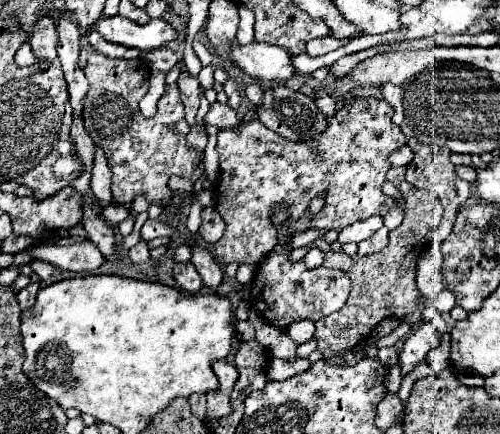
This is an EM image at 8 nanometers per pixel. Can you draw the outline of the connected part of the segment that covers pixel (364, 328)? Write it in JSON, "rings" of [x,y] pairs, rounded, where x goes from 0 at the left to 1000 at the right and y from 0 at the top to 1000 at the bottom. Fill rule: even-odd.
{"rings":[[[782,387],[774,396],[774,415],[790,424],[790,433],[802,442],[802,456],[810,461],[810,502],[806,512],[778,539],[778,567],[746,585],[738,594],[698,594],[694,585],[674,585],[658,576],[650,585],[646,613],[690,622],[702,641],[702,677],[690,696],[690,705],[642,737],[630,742],[630,779],[634,779],[634,806],[646,811],[646,820],[666,825],[674,816],[686,816],[718,793],[726,793],[742,760],[766,737],[766,733],[810,733],[834,714],[834,696],[842,687],[842,673],[830,654],[830,627],[834,627],[834,599],[842,585],[842,553],[854,553],[854,539],[870,530],[870,521],[882,507],[886,475],[870,447],[858,438],[834,438],[810,415],[810,387]]]}

